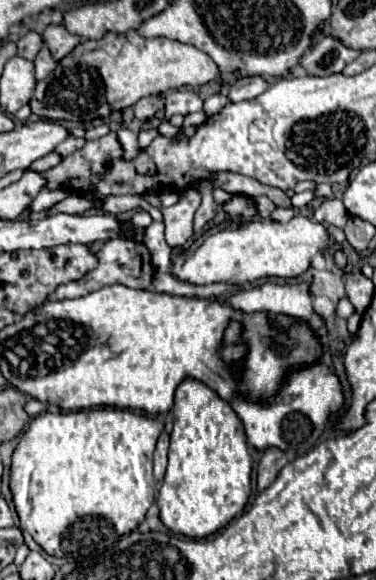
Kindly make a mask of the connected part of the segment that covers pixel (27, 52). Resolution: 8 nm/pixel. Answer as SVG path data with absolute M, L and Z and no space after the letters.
M28 31L24 37L18 39L18 55L24 59L34 59L42 45L44 45L42 35L36 31Z

